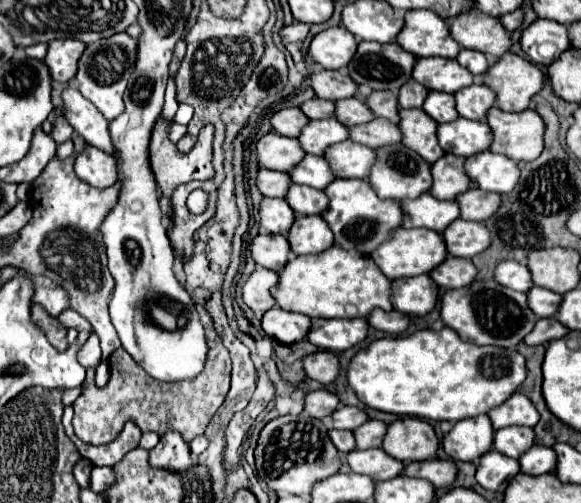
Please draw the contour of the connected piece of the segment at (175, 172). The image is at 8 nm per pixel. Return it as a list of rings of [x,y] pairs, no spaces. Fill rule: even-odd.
[[[157,120],[155,128],[153,128],[153,134],[151,134],[151,142],[149,142],[149,166],[151,166],[151,172],[153,172],[155,180],[157,180],[161,196],[171,200],[173,190],[179,184],[189,182],[189,180],[211,180],[215,176],[212,148],[214,127],[212,124],[207,124],[200,130],[197,142],[188,154],[179,154],[177,152],[175,144],[167,136],[167,128],[169,128],[169,122]]]

